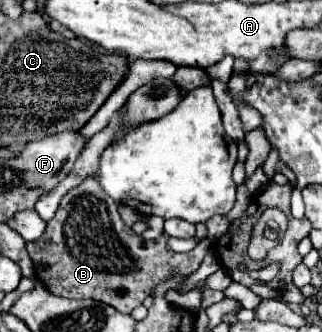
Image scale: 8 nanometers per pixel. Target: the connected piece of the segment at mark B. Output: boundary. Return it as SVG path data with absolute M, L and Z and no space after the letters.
M88 179L64 195L44 235L28 243L26 249L36 265L36 277L52 293L72 299L96 299L122 313L132 313L134 307L152 295L152 289L160 281L194 273L210 251L208 239L198 243L190 253L174 253L166 247L166 241L168 235L164 233L146 245L140 235L124 225L116 201L94 179Z

